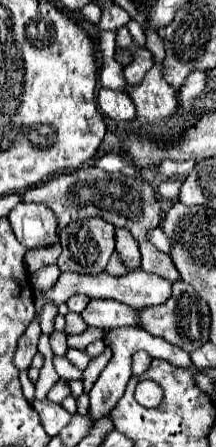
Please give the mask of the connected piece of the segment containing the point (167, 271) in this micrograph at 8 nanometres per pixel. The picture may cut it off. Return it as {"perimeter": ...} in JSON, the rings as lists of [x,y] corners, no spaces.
{"perimeter":[[[82,167],[70,175],[60,175],[60,177],[54,177],[50,181],[42,183],[40,187],[28,189],[22,195],[22,201],[44,203],[48,209],[52,209],[58,220],[58,236],[70,221],[78,221],[78,219],[86,219],[86,217],[102,217],[104,221],[112,223],[114,227],[130,229],[140,243],[142,261],[140,261],[138,269],[166,277],[171,282],[180,279],[178,277],[180,273],[174,269],[170,255],[158,251],[146,239],[146,231],[158,225],[158,217],[160,217],[162,209],[160,209],[160,201],[156,199],[156,191],[142,179],[130,179],[122,173],[116,179],[116,177],[108,175],[106,171],[100,171],[98,167]]]}

